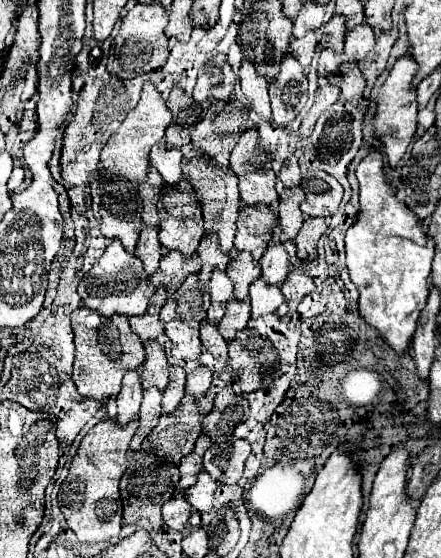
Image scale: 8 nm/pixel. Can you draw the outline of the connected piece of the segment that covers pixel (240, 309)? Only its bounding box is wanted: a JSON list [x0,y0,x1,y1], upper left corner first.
[217,298,251,342]

